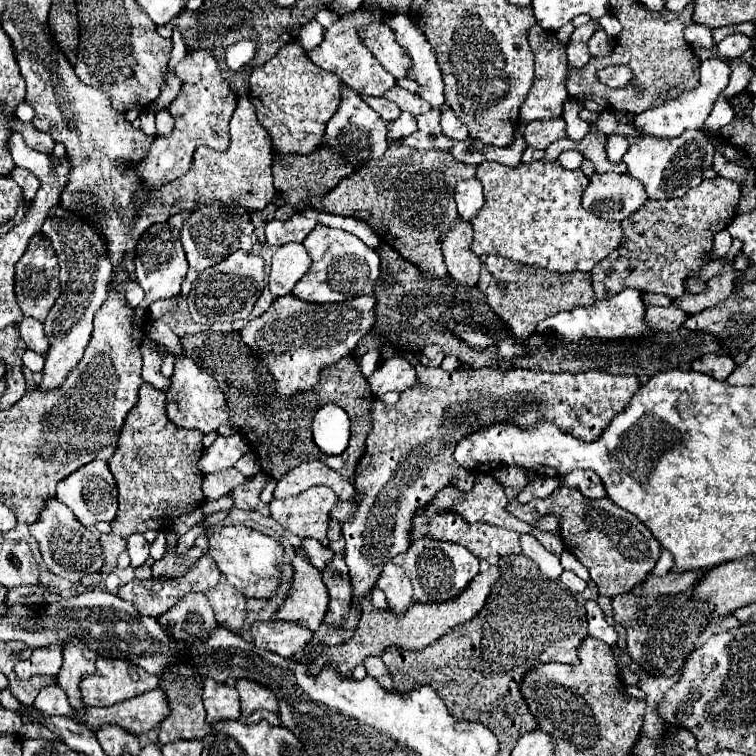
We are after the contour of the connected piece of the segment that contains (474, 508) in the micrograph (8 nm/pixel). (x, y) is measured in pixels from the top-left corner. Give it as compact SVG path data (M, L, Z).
M479 474L479 476L475 476L475 484L473 484L473 488L469 492L453 488L453 486L447 486L447 488L439 490L435 494L435 498L425 506L423 514L425 514L425 518L433 518L435 514L455 512L461 518L465 518L467 522L487 522L487 524L495 524L495 526L509 528L509 530L515 530L515 532L523 534L525 528L527 528L527 524L521 522L519 518L515 518L507 510L507 504L509 504L509 498L505 496L505 490L495 482L495 478L491 474Z

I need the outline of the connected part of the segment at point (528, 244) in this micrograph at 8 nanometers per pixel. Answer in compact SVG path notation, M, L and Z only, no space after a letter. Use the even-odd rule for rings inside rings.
M545 160L519 164L515 168L497 162L483 162L481 166L477 166L477 180L483 184L483 194L485 194L485 206L471 222L473 226L471 250L477 256L499 254L513 262L539 266L549 272L561 272L561 274L575 270L591 272L593 266L599 260L603 260L609 252L613 252L623 238L619 222L599 220L581 208L581 192L589 184L589 180L583 176L581 170L565 170L559 166L559 162L545 162Z

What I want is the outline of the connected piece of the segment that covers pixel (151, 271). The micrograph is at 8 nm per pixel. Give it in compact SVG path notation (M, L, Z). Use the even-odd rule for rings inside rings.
M159 222L149 226L137 240L135 248L135 276L141 288L145 290L143 302L147 302L149 306L155 300L177 296L181 290L181 282L185 280L185 274L187 274L187 260L183 246L179 242L179 230L175 230L169 222Z

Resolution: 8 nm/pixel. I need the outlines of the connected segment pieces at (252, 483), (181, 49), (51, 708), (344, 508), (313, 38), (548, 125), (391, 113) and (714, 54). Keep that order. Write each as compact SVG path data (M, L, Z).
M257 474L255 478L247 478L245 484L237 486L231 492L235 506L241 508L241 510L255 510L255 512L267 516L269 514L269 506L261 504L261 500L259 500L259 492L265 486L265 482L267 482L265 474Z
M173 30L173 52L171 52L171 60L169 60L169 70L173 72L175 70L175 66L179 64L179 60L181 58L185 58L185 44L183 44L183 38L181 38L181 34L179 34L179 30Z
M57 684L41 688L33 706L41 712L49 712L51 716L73 716L73 708L67 700L67 694Z
M359 494L351 500L351 502L345 502L345 500L337 500L337 504L331 508L331 512L329 512L329 518L331 520L337 520L337 522L341 522L341 524L345 524L345 522L349 522L349 520L353 520L353 516L355 516L355 512L357 512L357 506L359 506Z
M309 22L301 28L301 34L299 34L299 44L305 48L305 50L313 50L319 46L319 42L323 40L323 28L321 24L317 22Z
M549 118L549 120L533 120L525 124L525 140L531 148L545 150L551 142L565 138L567 124L563 118Z
M361 94L361 98L363 98L365 104L371 106L385 122L391 122L391 120L395 120L395 118L401 114L401 110L397 108L393 102L385 100L385 98L375 98L375 96L367 96L367 94Z
M731 32L716 44L716 50L702 49L702 53L698 53L698 48L694 48L693 54L699 60L719 59L723 61L726 58L733 58L733 56L741 56L749 48L751 48L749 36L745 36L741 32Z

